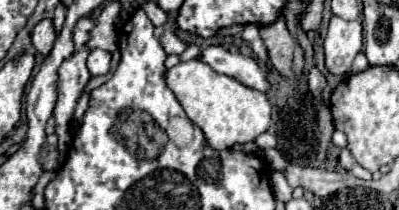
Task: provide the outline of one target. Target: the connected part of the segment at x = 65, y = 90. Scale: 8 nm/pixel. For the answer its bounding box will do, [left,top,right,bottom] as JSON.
[54,46,90,153]

